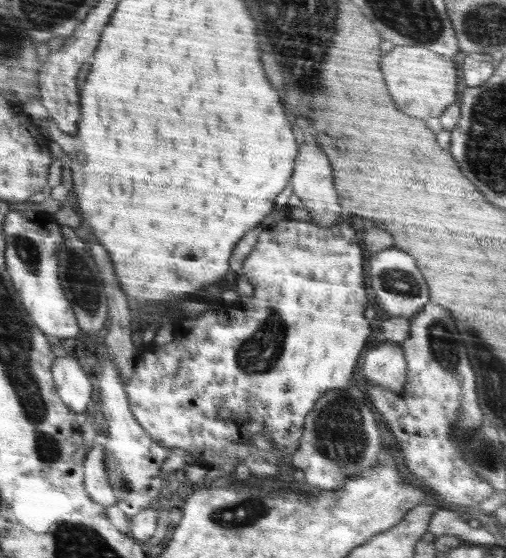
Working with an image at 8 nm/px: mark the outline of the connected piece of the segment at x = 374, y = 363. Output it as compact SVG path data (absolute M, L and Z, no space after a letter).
M383 341L363 357L363 376L368 383L401 395L407 383L407 365L397 342Z

